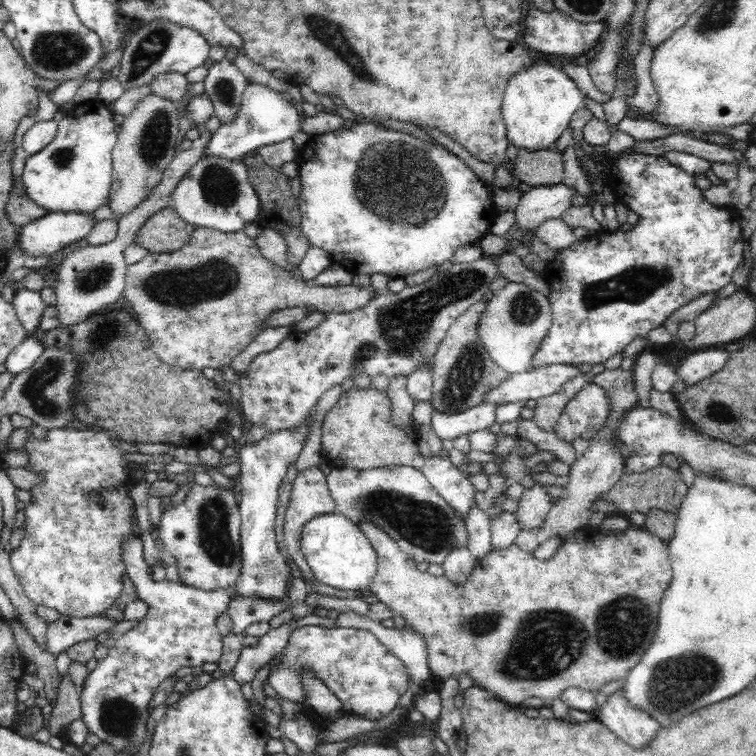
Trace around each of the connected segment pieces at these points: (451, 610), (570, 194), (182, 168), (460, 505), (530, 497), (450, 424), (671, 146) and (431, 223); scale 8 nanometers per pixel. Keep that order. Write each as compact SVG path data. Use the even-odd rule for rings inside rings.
M366 520L358 522L358 530L362 530L362 534L366 536L366 540L370 542L370 546L374 548L374 552L378 554L378 572L374 576L374 580L370 582L370 590L372 594L380 600L380 604L386 604L396 616L404 616L406 618L406 626L412 628L414 632L418 632L426 644L428 644L428 662L430 662L430 670L434 676L448 680L450 676L470 676L482 690L488 690L496 696L496 700L512 704L512 706L522 706L526 698L542 698L544 702L552 702L554 698L560 698L568 688L578 688L578 690L588 690L588 692L604 692L610 690L614 686L618 686L626 676L630 668L636 668L636 664L640 662L640 652L644 654L648 644L654 638L654 632L658 628L658 618L660 618L660 604L662 598L666 594L666 590L670 588L672 582L672 566L670 566L670 548L664 540L652 536L648 530L644 528L632 528L622 536L606 536L602 534L598 528L588 526L582 528L574 538L570 536L564 546L558 550L558 554L554 558L550 558L548 562L540 562L534 558L534 554L524 552L522 548L518 548L516 544L510 544L504 550L494 550L490 552L484 560L478 560L476 570L472 572L472 576L468 578L468 582L462 588L454 588L454 584L450 584L446 580L446 576L442 578L434 578L428 572L422 574L416 564L408 558L408 554L402 552L402 548L390 538L386 536L384 530L376 528L376 524L368 524ZM514 650L528 650L524 656L514 658Z
M558 184L552 188L532 188L522 194L522 202L516 212L516 220L524 230L536 230L540 224L548 220L562 218L562 214L572 206L576 196L576 188L566 184Z
M204 132L202 138L194 140L194 148L188 152L178 152L174 156L174 160L170 162L170 168L164 172L162 176L162 184L158 186L158 190L144 202L140 204L136 210L132 210L130 214L126 214L124 218L118 220L120 228L118 228L118 236L116 240L104 244L104 246L90 246L90 248L82 248L76 250L72 254L66 256L66 260L62 260L60 266L60 274L58 274L58 284L54 290L54 296L58 298L56 304L56 316L58 316L58 330L66 330L70 326L76 326L78 322L88 320L92 314L108 308L110 304L114 304L126 288L126 272L128 272L128 262L126 262L126 254L124 250L130 244L136 244L136 234L140 232L140 228L144 226L144 222L156 214L158 210L170 208L172 206L172 194L176 190L176 186L180 184L180 180L184 180L184 176L196 166L196 162L202 158L204 148L210 140L212 132Z
M444 456L428 458L424 462L422 474L458 514L462 514L464 518L468 516L468 508L470 508L470 502L474 500L476 490L472 482L464 478L458 466L450 464L450 460Z
M536 484L536 486L526 488L526 492L520 498L520 506L514 512L518 522L524 526L524 530L536 528L536 526L540 526L544 522L550 508L554 506L552 498L554 496L548 494L548 486Z
M484 402L476 408L470 408L462 414L444 414L436 412L432 414L432 426L438 438L442 440L456 440L464 434L478 432L478 430L490 430L496 424L496 410L500 404Z
M674 134L674 136L668 136L668 138L656 138L656 140L652 140L652 142L636 142L632 150L642 152L642 154L654 154L654 156L662 156L666 150L674 150L674 152L680 150L680 152L688 152L688 154L694 154L694 156L698 156L698 158L704 158L704 160L708 160L708 162L726 162L726 164L736 164L738 160L742 160L742 162L746 164L744 154L740 154L740 152L736 152L736 150L726 150L724 146L710 144L710 142L702 142L702 140L694 140L694 138L688 138L688 136L682 136L682 134Z
M360 122L358 126L350 130L336 130L332 134L322 134L316 138L310 138L310 142L300 150L298 154L298 162L300 162L300 176L302 176L302 194L300 194L300 212L302 212L302 232L308 236L310 244L314 248L326 250L334 264L344 266L348 272L356 274L384 274L390 280L394 278L406 278L410 274L416 272L424 272L428 268L440 266L444 262L452 262L454 254L458 248L464 248L468 244L478 244L492 228L494 220L496 220L496 208L488 198L486 192L486 184L474 174L474 170L470 170L466 166L466 162L462 158L458 158L456 154L450 154L444 146L438 148L434 144L422 142L410 134L402 134L402 132L394 132L394 130L386 130L386 128L374 128L372 122Z

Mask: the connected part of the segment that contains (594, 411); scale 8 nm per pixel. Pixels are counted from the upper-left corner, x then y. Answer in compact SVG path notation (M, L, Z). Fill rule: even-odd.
M588 384L566 404L556 424L556 436L568 444L572 444L576 438L592 440L604 428L608 416L610 398L606 390L598 384Z

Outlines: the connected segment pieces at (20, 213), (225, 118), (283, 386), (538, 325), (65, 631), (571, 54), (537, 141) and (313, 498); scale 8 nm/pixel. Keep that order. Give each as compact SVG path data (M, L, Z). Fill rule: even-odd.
M18 184L14 186L14 190L10 192L10 200L6 204L6 214L8 214L8 220L16 226L26 226L30 222L36 222L40 218L44 218L48 212L40 206L36 206L24 192L24 184Z
M222 60L210 66L204 78L204 96L212 102L214 116L218 118L220 126L232 126L240 114L244 90L248 88L248 80L228 60Z
M482 256L482 258L478 258L478 260L474 260L474 262L468 262L468 264L454 264L452 270L448 270L448 272L444 272L444 274L440 274L440 276L434 274L434 276L432 276L430 280L426 280L424 284L406 286L400 294L388 292L388 294L384 294L384 296L380 296L380 298L376 298L376 300L370 300L364 308L358 308L358 310L354 310L354 312L348 312L348 314L334 314L334 312L328 312L328 314L326 314L326 316L328 316L326 322L320 324L318 328L314 328L314 330L310 330L310 332L306 332L306 334L296 334L294 338L286 336L286 338L278 344L278 348L274 348L274 350L270 350L270 352L260 352L260 354L252 360L250 370L240 378L240 400L238 400L238 402L242 404L244 418L250 420L254 426L266 426L266 428L270 430L270 434L274 434L274 432L298 428L300 424L304 424L304 420L308 418L310 410L316 406L316 402L320 400L320 396L322 396L326 390L330 390L334 382L342 382L348 374L368 374L370 378L376 378L376 376L384 374L384 376L388 376L388 378L392 380L392 378L396 378L396 376L408 376L408 374L410 374L412 370L416 370L418 366L430 366L430 372L432 372L434 354L436 354L440 342L444 340L446 332L452 328L452 324L454 324L472 304L476 304L476 302L482 300L484 292L490 290L492 282L494 282L498 276L500 276L500 268L498 268L496 258L484 258L484 256Z
M512 282L506 288L494 292L494 298L486 304L478 324L478 338L484 344L492 362L506 370L510 376L514 376L534 370L532 358L536 356L552 324L554 324L552 304L548 296L544 296L538 290L532 290L526 284Z
M106 614L102 618L62 616L54 624L48 624L48 634L46 634L48 648L46 650L52 652L52 656L56 658L60 652L66 652L66 648L70 648L70 646L74 646L78 642L96 640L98 634L102 634L106 630L110 632L118 624L120 622L108 618Z
M532 6L532 10L526 12L524 16L522 34L524 34L526 48L532 52L540 52L546 56L562 56L562 58L582 58L600 44L600 36L604 36L604 22L580 24L560 10L540 12Z
M548 64L532 66L526 72L516 74L506 88L502 118L506 124L508 144L530 152L554 150L556 140L566 128L570 128L570 122L580 108L584 108L584 96L566 76L566 72Z
M314 466L312 470L306 470L304 474L298 474L296 480L292 482L294 486L294 494L292 494L292 500L290 500L290 506L288 506L288 512L286 512L286 522L284 522L284 546L286 546L286 556L288 560L300 570L300 578L302 582L306 582L306 586L310 582L314 582L314 572L308 568L308 562L304 560L302 552L300 552L300 536L302 536L302 528L304 524L308 524L308 520L316 518L316 516L324 516L324 514L332 514L336 512L336 504L330 496L330 490L328 490L328 484L326 484L326 474Z

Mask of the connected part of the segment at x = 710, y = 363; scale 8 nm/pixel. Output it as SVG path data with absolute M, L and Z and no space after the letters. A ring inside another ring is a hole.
M718 348L690 352L678 362L678 378L686 384L686 388L692 388L692 386L700 384L702 380L714 376L720 368L724 368L728 356L730 354L726 354Z

